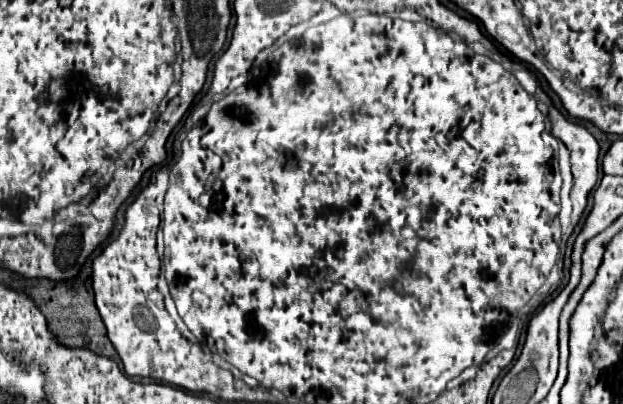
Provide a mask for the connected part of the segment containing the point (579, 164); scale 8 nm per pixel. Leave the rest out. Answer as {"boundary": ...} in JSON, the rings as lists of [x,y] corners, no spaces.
{"boundary":[[[567,118],[553,122],[553,134],[567,146],[571,152],[571,170],[573,170],[573,212],[571,223],[575,227],[587,206],[587,196],[597,184],[599,172],[599,144],[593,134]]]}

